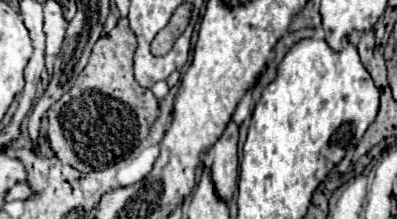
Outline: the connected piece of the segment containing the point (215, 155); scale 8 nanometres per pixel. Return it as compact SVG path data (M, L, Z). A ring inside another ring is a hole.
M230 121L224 135L210 149L210 179L220 201L230 203L238 181L238 127Z

